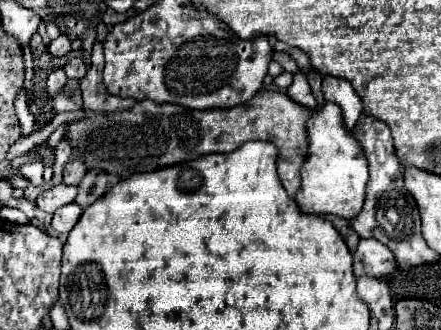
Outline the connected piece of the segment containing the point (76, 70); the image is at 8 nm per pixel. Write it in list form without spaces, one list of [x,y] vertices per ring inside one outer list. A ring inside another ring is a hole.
[[[75,58],[71,64],[65,66],[65,72],[67,72],[67,78],[77,78],[81,80],[87,72],[87,64],[83,62],[83,58]]]

